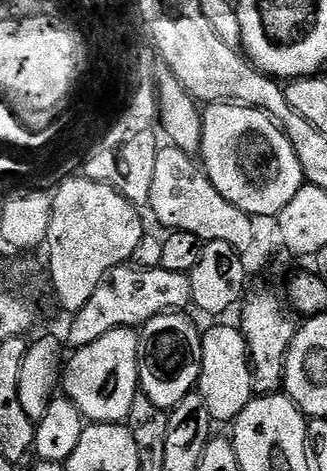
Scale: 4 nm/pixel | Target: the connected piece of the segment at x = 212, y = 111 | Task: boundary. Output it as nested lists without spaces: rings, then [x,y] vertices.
[[[234,102],[205,105],[198,154],[202,159],[202,169],[214,188],[218,188],[218,192],[222,192],[234,208],[252,215],[256,220],[275,219],[306,184],[302,160],[298,160],[294,144],[290,144],[280,125],[265,110],[253,106],[241,106]]]

